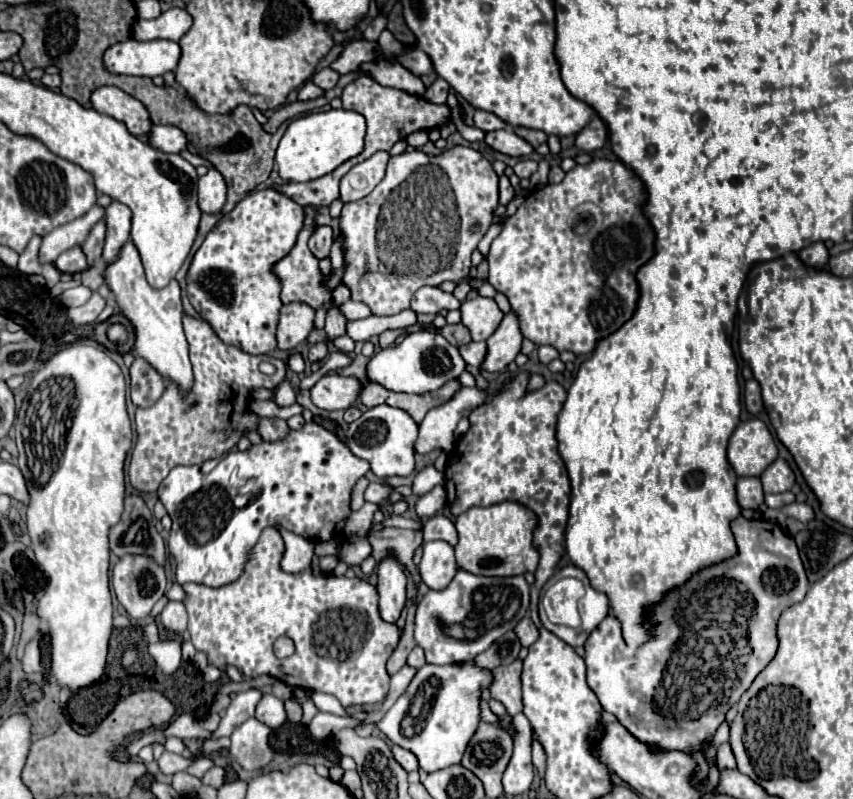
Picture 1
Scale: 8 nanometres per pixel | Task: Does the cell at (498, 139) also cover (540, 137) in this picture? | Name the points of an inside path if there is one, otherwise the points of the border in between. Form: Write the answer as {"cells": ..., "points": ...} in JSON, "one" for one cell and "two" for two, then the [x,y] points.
{"cells":"two","points":[[513,127],[514,132],[526,140],[535,151]]}

